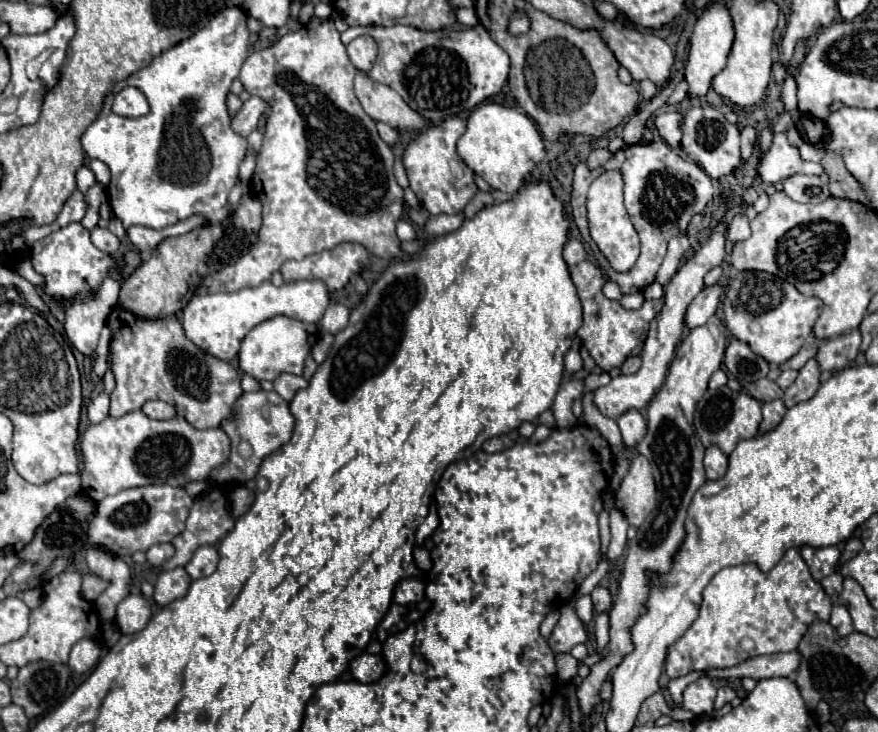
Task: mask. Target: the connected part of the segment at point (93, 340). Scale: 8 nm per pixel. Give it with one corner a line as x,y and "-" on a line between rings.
107,277
97,291
97,297
85,301
85,297
77,297
71,301
65,311
65,333
77,351
83,355
95,355
97,339
105,319
113,311
119,297
119,283
113,277

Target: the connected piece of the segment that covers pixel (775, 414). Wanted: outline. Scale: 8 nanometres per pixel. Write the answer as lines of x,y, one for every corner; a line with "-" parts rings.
781,399
771,401
771,403
763,403
763,421
759,425
759,435
773,431
781,423
781,417
785,415
785,411
787,409

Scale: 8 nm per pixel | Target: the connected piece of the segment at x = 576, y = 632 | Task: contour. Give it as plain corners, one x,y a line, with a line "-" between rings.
563,607
559,623
555,625
551,637
547,639
551,651
555,655
569,653
577,643
585,643
585,639
587,639
587,631
581,619
577,617
577,613
571,607

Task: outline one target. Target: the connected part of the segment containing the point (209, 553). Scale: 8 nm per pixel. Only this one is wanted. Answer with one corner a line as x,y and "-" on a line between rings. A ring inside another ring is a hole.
213,545
199,547
195,551
195,555
191,557
191,561
187,563
187,573
193,581
209,577
215,571
217,561
219,561
219,555
217,555
217,549

